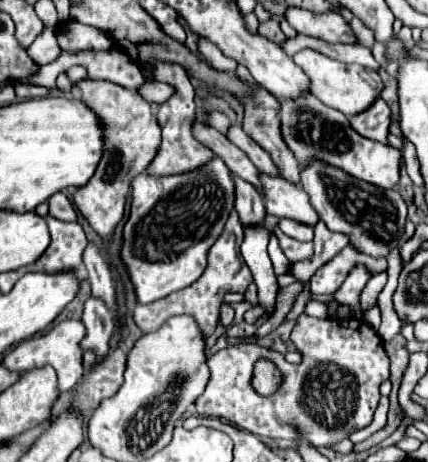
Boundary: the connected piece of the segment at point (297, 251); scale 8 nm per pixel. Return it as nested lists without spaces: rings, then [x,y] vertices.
[[[275,229],[273,233],[279,237],[279,245],[281,245],[285,257],[287,257],[291,263],[303,261],[303,259],[311,259],[311,247],[313,247],[311,241],[309,241],[309,243],[295,241],[295,239],[287,237],[285,233],[281,233],[281,229]]]

